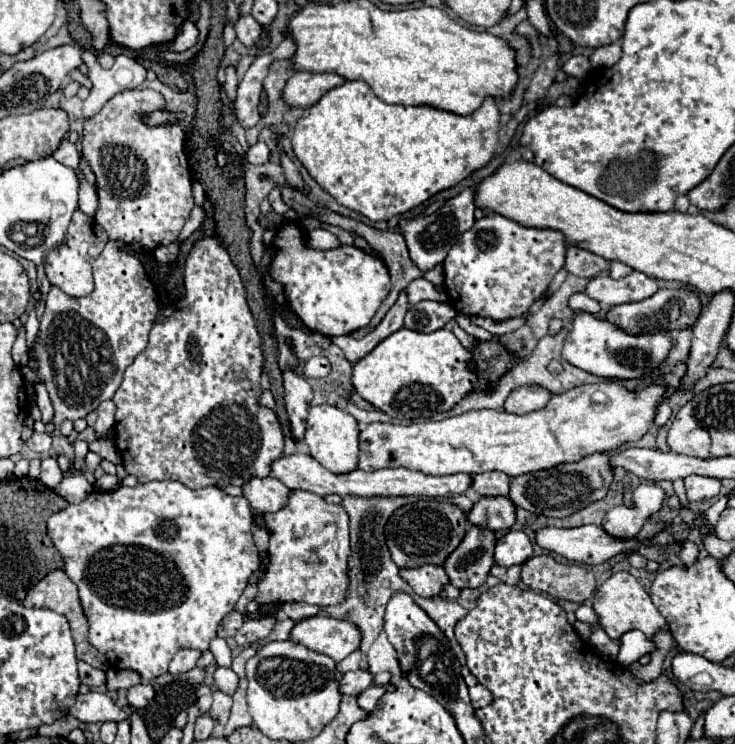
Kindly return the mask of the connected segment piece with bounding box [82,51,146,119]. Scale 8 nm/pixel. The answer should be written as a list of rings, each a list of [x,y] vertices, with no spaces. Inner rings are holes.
[[[84,51],[84,63],[88,67],[88,77],[92,79],[90,97],[84,101],[84,117],[92,119],[104,107],[112,95],[124,89],[136,89],[146,79],[146,69],[128,55],[118,55],[110,69],[102,69],[96,61],[96,55]]]

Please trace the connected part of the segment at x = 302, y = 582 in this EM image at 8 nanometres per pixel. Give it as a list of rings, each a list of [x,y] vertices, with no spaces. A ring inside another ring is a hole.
[[[292,491],[288,505],[276,513],[266,513],[264,519],[270,533],[270,565],[266,577],[258,585],[256,601],[260,605],[304,601],[316,607],[344,601],[350,583],[348,513],[340,505],[326,503],[320,495]]]

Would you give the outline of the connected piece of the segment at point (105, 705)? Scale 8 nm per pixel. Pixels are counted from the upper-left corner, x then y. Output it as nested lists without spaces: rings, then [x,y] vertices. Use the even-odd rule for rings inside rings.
[[[88,691],[86,695],[78,695],[76,703],[70,709],[70,715],[80,719],[82,723],[100,723],[100,721],[122,721],[126,713],[106,695]]]

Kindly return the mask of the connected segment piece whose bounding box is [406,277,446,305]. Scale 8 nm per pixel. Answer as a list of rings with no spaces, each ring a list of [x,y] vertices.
[[[414,279],[408,287],[406,287],[406,293],[408,293],[408,299],[410,299],[410,305],[416,305],[416,303],[420,303],[420,301],[424,301],[424,299],[432,299],[432,301],[446,301],[446,295],[444,293],[440,293],[440,291],[436,291],[436,287],[430,283],[430,281],[426,281],[426,279]]]

